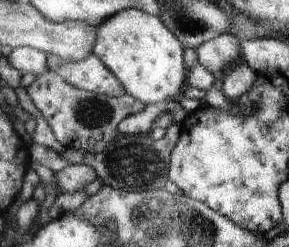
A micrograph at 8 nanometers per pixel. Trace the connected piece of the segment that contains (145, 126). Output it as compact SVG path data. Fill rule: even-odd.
M164 100L147 104L142 111L123 119L119 127L120 134L150 134L155 121L164 112L171 112L173 121L178 124L186 118L188 113L177 101Z

